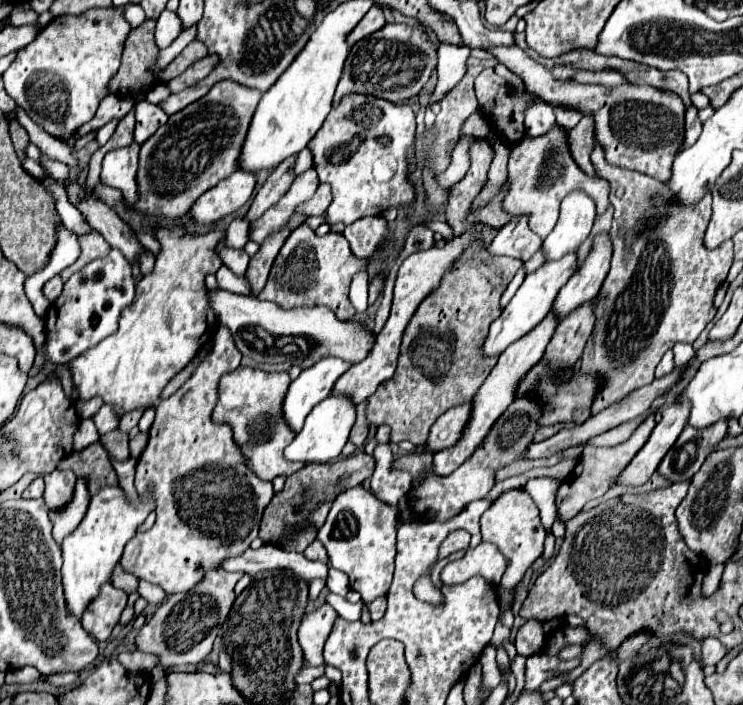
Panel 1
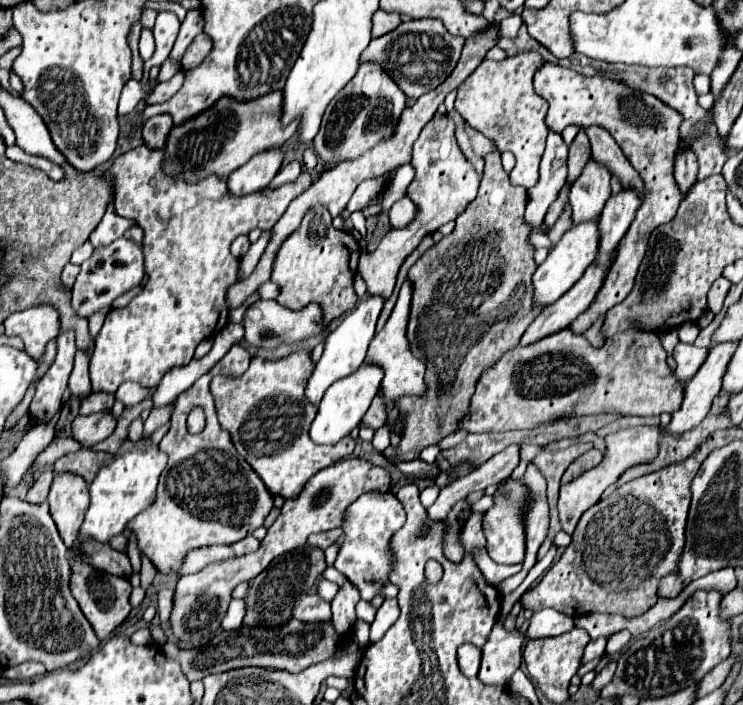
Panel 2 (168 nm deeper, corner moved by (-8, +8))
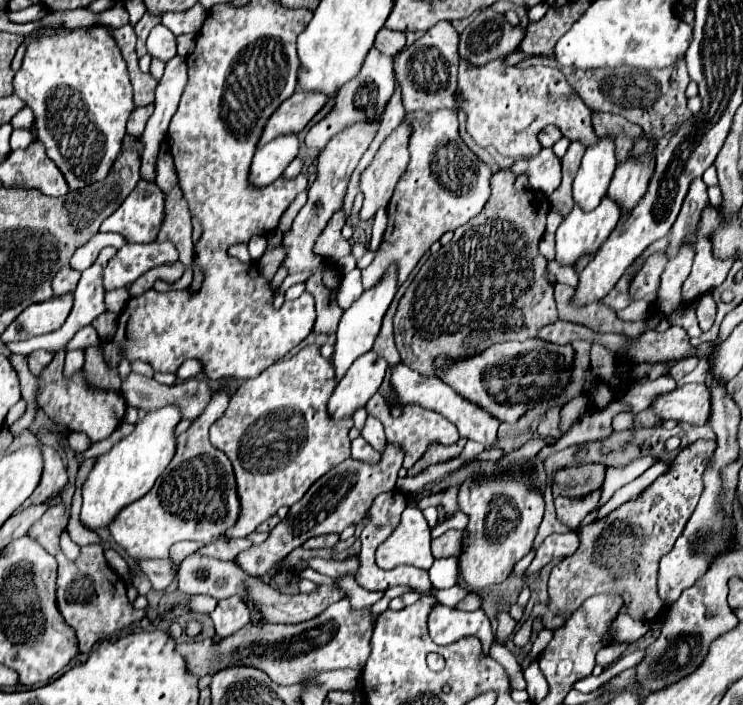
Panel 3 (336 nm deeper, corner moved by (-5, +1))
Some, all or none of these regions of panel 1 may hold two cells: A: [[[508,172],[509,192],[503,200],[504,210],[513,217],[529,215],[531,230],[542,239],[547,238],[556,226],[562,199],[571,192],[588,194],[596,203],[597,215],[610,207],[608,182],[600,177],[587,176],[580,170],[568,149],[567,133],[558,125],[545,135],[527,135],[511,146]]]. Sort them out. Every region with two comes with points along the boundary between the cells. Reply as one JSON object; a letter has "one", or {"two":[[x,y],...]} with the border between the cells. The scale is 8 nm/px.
{"A":"one"}

